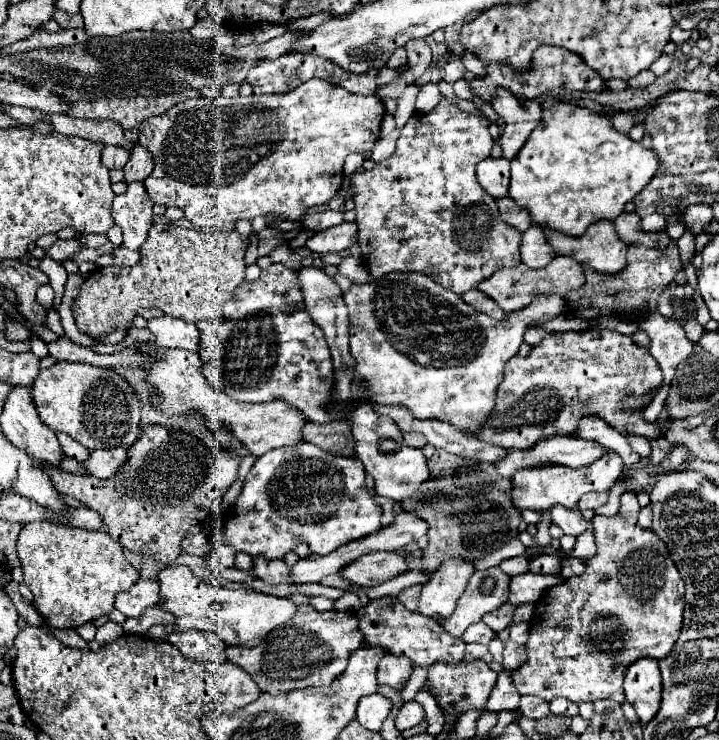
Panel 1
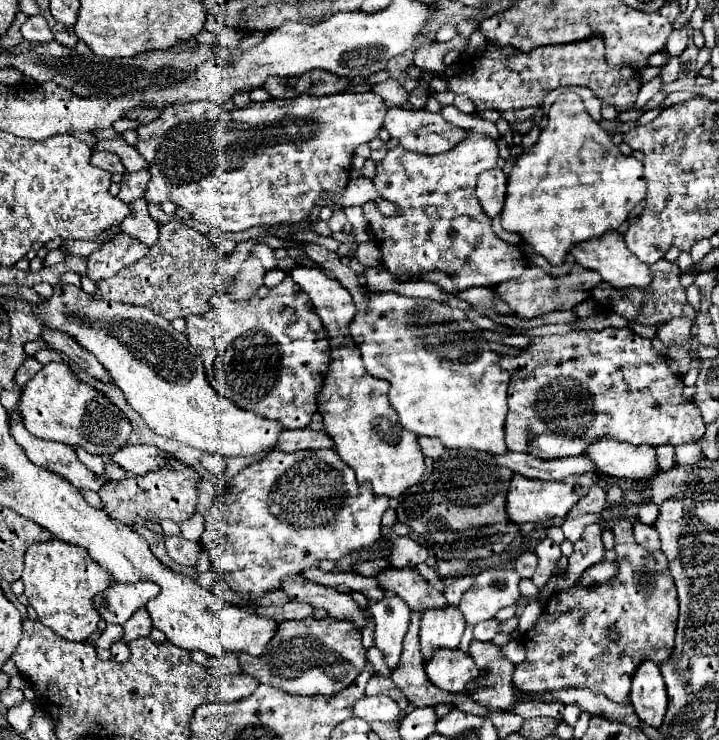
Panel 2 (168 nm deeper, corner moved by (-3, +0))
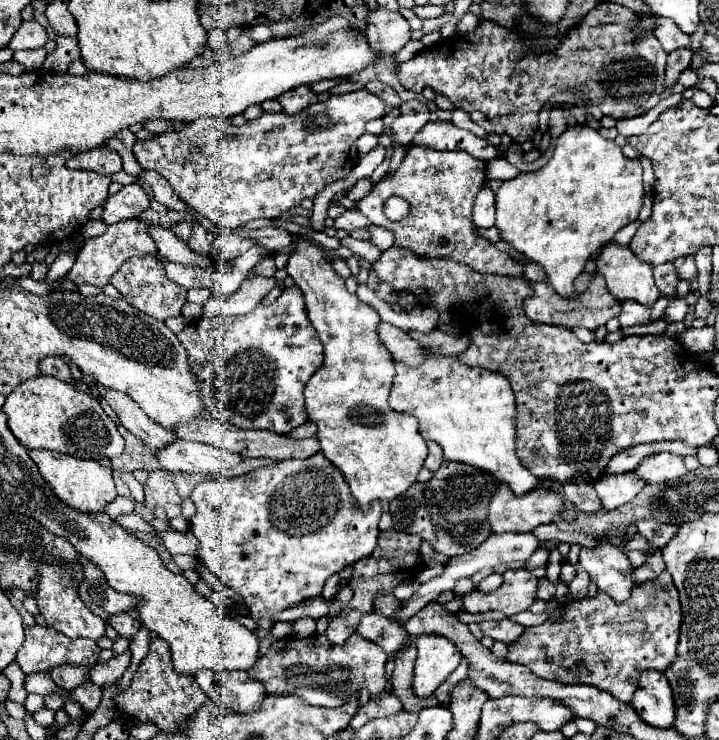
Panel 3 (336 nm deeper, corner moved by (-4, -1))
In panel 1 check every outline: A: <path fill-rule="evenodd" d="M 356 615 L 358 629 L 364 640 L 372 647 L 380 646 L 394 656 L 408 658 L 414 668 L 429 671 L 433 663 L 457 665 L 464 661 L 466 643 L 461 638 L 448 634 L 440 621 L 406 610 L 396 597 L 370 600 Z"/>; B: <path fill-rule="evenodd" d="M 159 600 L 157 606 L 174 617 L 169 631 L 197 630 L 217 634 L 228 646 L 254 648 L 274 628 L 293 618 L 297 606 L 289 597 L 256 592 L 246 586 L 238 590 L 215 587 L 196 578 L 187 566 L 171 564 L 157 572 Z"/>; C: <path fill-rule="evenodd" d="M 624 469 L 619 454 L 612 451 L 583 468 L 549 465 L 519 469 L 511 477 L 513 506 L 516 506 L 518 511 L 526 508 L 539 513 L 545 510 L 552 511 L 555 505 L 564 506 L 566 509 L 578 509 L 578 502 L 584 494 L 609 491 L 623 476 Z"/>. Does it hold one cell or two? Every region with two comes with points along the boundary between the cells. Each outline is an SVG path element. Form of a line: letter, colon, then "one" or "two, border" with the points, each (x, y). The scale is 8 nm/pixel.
A: one
B: one
C: one

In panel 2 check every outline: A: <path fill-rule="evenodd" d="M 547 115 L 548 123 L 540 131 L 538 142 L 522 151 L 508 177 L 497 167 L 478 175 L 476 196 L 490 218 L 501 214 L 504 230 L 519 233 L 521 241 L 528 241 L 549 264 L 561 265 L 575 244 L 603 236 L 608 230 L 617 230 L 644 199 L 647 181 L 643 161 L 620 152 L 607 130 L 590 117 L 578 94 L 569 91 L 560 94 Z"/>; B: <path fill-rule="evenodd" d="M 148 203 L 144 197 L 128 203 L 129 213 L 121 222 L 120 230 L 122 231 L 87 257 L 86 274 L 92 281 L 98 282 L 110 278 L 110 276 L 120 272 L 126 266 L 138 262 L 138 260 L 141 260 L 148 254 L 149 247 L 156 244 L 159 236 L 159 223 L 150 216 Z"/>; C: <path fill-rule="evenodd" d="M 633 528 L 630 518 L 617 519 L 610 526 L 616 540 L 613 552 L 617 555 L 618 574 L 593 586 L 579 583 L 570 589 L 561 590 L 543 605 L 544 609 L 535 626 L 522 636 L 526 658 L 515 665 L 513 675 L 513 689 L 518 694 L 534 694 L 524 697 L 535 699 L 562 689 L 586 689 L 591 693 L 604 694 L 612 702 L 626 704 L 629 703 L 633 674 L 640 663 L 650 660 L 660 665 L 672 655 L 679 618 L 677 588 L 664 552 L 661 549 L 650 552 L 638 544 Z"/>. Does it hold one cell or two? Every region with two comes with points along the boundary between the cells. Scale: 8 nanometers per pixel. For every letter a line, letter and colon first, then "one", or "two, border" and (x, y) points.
A: two, border (507, 177), (505, 195), (501, 213)
B: two, border (121, 231), (135, 237), (148, 247)
C: one

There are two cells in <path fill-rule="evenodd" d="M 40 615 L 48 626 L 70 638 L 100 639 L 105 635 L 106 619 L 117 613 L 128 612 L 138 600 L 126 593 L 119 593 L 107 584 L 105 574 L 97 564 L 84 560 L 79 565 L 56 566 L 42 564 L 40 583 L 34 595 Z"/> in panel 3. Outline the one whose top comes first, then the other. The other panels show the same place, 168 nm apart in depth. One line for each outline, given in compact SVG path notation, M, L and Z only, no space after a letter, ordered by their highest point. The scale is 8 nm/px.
M88 560L82 562L82 580L78 594L93 614L106 620L110 616L128 612L130 608L135 607L138 600L134 596L119 593L111 588L97 564Z
M83 562L74 566L56 566L42 564L40 568L40 583L34 595L40 615L47 620L48 626L70 638L100 639L105 635L106 620L93 614L79 598L78 588L82 580Z

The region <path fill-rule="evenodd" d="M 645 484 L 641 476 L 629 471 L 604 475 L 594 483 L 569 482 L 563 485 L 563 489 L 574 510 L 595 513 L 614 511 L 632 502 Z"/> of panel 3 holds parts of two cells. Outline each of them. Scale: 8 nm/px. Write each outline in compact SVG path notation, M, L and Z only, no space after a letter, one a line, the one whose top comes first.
M634 471L616 475L604 475L594 482L594 491L600 499L602 512L614 511L632 502L632 499L645 487L646 481Z
M574 481L564 484L563 489L574 510L583 513L595 513L602 510L600 499L594 491L594 483Z

